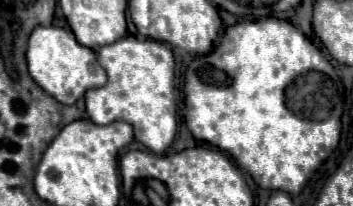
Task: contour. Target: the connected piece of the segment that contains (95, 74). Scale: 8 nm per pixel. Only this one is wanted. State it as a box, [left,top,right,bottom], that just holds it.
[26,27,106,105]

